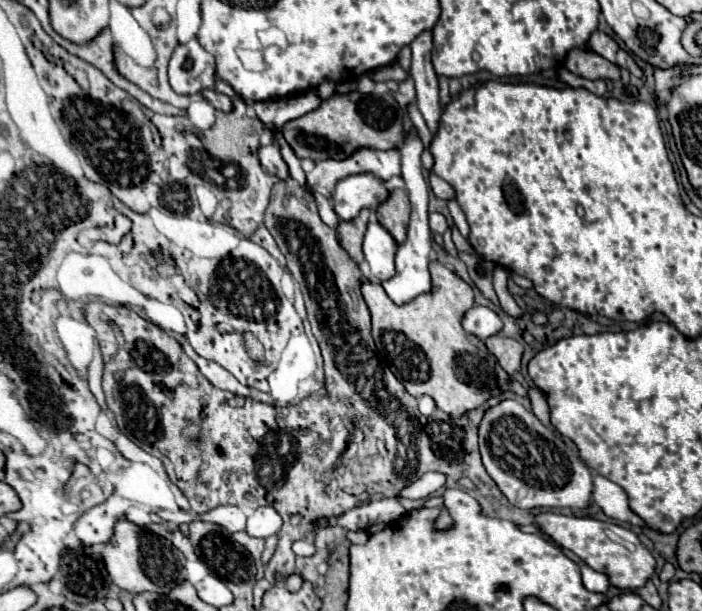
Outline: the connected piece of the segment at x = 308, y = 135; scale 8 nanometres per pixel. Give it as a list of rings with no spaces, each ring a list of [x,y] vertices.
[[[334,94],[316,110],[286,122],[284,138],[298,158],[312,160],[342,160],[362,146],[376,150],[398,148],[402,144],[402,112],[398,108],[398,102],[390,94]]]

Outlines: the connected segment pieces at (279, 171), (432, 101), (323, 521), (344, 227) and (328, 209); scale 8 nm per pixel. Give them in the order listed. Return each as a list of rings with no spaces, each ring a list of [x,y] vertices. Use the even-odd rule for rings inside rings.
[[[274,144],[260,146],[258,156],[260,156],[260,164],[262,164],[262,168],[266,168],[266,172],[278,176],[280,180],[286,180],[290,176],[288,174],[288,166],[286,166],[286,162],[280,156],[278,146],[274,146]]]
[[[424,30],[414,42],[412,42],[412,68],[410,76],[416,82],[416,102],[418,108],[434,134],[438,128],[442,106],[438,104],[438,78],[434,74],[432,62],[432,30]]]
[[[382,498],[382,500],[372,500],[368,504],[362,504],[358,508],[346,510],[340,516],[332,518],[318,518],[314,520],[314,528],[326,528],[326,526],[342,526],[344,530],[366,530],[368,526],[376,522],[390,524],[402,516],[402,506],[398,504],[396,498]]]
[[[364,208],[354,220],[340,222],[340,226],[338,226],[340,242],[344,244],[344,248],[348,250],[348,254],[350,254],[356,262],[362,262],[362,240],[364,240],[368,216],[370,216],[370,210]]]
[[[312,190],[312,194],[316,196],[316,204],[318,204],[318,210],[320,210],[320,218],[322,218],[329,227],[336,229],[339,224],[339,218],[334,212],[333,207],[328,204],[328,200],[326,200],[324,196],[316,194],[314,190]]]

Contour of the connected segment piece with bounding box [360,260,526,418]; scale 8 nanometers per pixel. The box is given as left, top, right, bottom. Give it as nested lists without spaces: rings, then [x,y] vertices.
[[[438,260],[430,262],[430,274],[434,276],[432,290],[400,306],[388,298],[378,282],[366,278],[360,282],[362,296],[372,314],[372,336],[376,348],[388,368],[392,368],[394,376],[412,396],[432,396],[436,406],[454,418],[482,406],[488,398],[504,390],[526,396],[520,382],[512,380],[502,370],[484,342],[464,332],[460,326],[464,312],[474,306],[472,288]]]

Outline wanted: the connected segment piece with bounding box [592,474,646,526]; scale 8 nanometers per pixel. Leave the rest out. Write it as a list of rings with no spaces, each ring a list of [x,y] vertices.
[[[594,474],[592,496],[598,502],[598,506],[604,510],[606,516],[616,518],[616,520],[624,520],[624,522],[630,522],[630,524],[636,524],[636,526],[646,526],[646,522],[636,512],[630,510],[626,492],[618,484],[610,482],[608,478]]]

